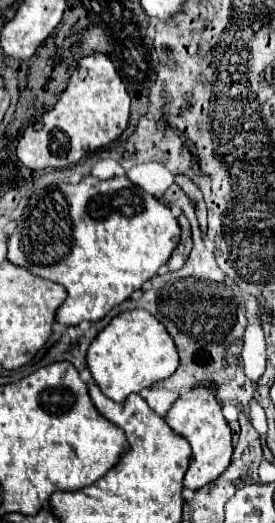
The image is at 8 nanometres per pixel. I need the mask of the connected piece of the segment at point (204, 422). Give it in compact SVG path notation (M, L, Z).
M198 386L182 396L172 404L172 408L166 414L166 424L182 438L186 438L192 446L192 458L190 458L190 468L184 476L184 488L190 490L200 490L208 482L216 480L228 466L232 458L232 432L228 422L222 416L222 406L214 398L214 394Z

